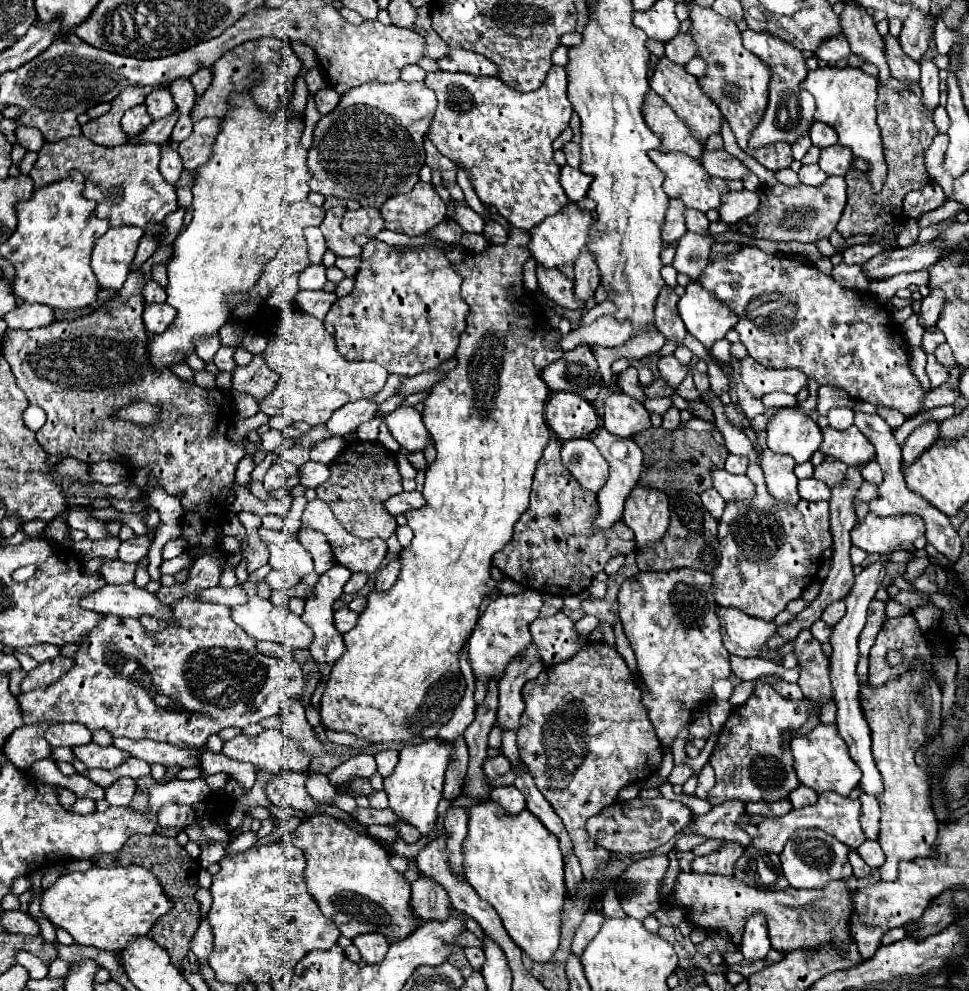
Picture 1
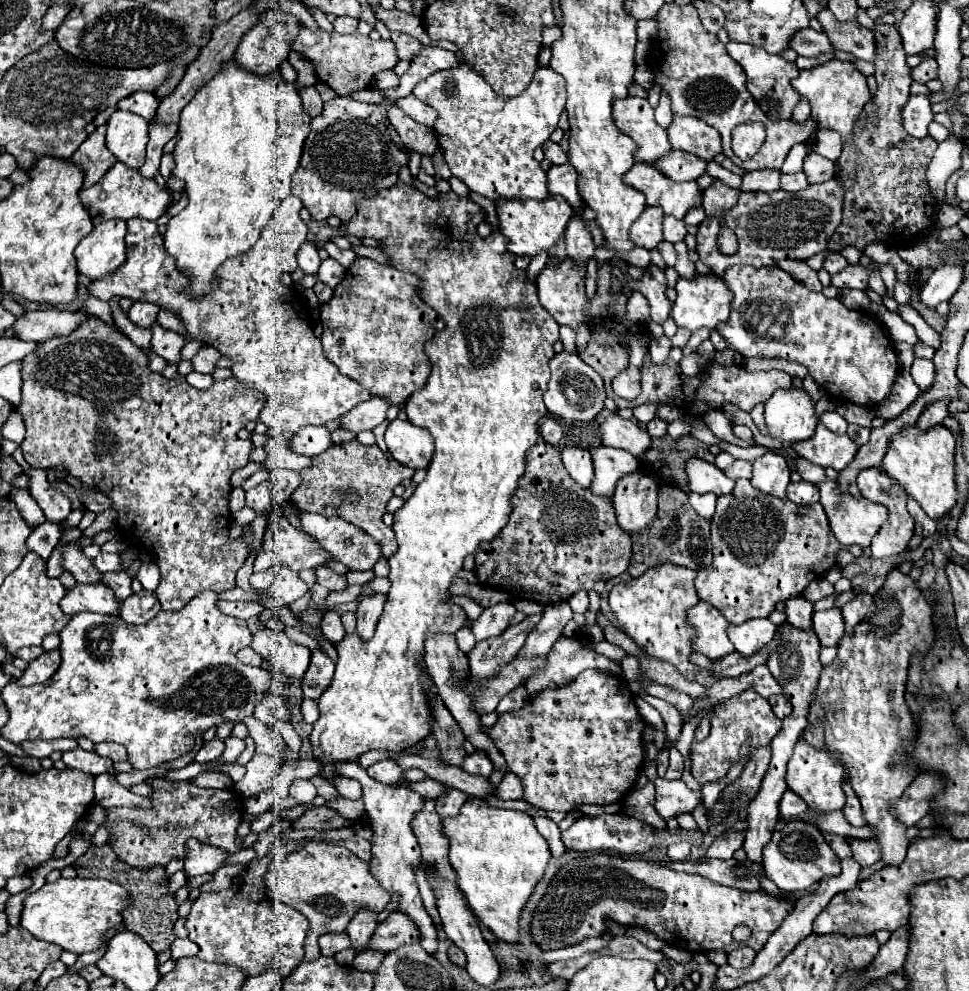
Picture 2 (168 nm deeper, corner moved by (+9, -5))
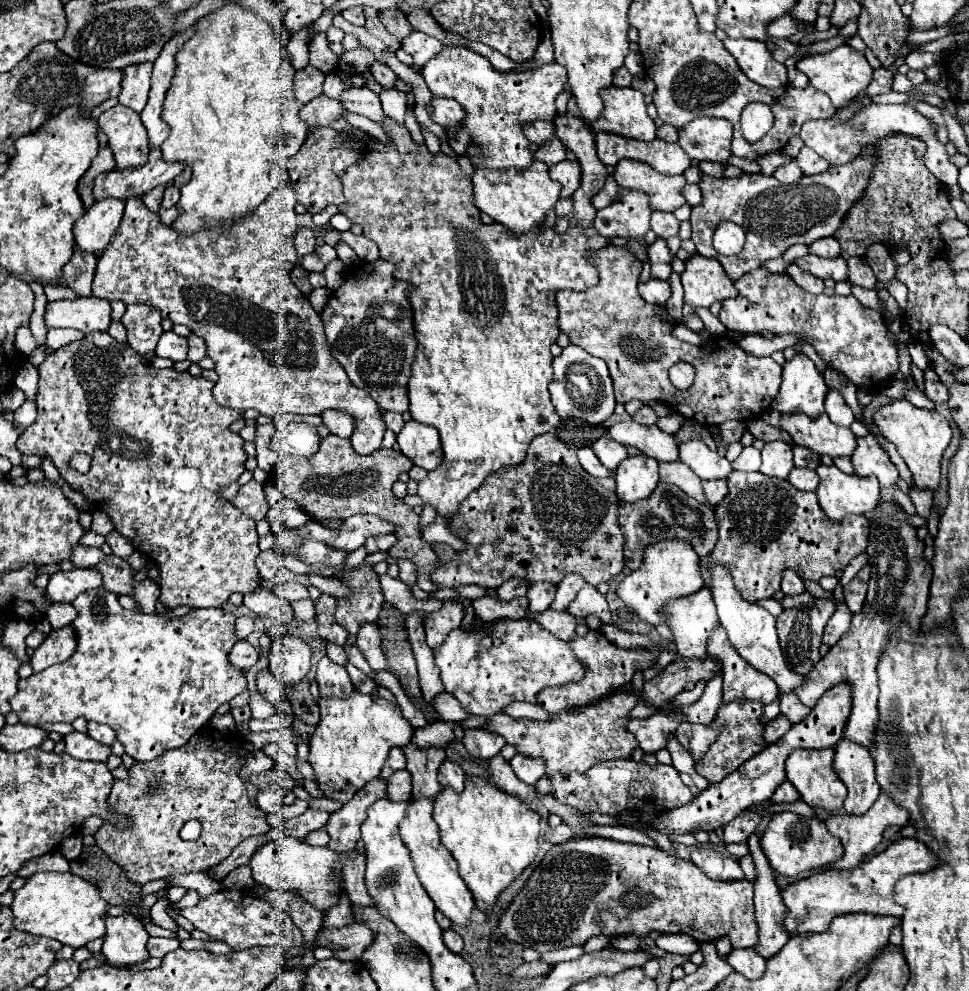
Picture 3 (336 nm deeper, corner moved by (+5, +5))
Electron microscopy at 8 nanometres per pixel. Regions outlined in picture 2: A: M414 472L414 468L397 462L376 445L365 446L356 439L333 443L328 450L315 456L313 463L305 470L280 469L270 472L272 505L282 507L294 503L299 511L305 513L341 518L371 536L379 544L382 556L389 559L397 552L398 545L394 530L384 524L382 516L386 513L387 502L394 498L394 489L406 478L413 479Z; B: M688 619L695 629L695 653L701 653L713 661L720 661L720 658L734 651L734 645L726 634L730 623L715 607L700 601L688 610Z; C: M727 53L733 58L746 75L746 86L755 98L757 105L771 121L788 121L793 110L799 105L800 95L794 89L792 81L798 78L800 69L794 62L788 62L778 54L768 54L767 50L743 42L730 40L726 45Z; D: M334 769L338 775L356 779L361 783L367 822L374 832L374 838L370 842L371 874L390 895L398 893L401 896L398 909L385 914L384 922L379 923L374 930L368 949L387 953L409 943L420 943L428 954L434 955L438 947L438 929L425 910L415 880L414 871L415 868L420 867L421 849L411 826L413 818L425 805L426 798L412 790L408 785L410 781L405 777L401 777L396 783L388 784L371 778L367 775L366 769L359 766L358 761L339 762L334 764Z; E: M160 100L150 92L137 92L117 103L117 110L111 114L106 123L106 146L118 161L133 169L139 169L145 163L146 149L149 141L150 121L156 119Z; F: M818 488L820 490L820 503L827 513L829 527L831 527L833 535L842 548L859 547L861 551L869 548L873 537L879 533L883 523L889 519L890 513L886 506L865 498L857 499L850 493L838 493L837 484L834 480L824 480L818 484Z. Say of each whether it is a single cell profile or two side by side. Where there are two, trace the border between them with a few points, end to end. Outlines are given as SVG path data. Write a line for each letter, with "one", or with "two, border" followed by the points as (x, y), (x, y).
A: two, border (300, 470), (302, 480), (290, 494), (290, 502)
B: one
C: one
D: two, border (398, 909), (404, 912), (416, 924), (420, 931), (420, 943)
E: two, border (118, 109), (127, 109), (138, 113), (149, 121)
F: one

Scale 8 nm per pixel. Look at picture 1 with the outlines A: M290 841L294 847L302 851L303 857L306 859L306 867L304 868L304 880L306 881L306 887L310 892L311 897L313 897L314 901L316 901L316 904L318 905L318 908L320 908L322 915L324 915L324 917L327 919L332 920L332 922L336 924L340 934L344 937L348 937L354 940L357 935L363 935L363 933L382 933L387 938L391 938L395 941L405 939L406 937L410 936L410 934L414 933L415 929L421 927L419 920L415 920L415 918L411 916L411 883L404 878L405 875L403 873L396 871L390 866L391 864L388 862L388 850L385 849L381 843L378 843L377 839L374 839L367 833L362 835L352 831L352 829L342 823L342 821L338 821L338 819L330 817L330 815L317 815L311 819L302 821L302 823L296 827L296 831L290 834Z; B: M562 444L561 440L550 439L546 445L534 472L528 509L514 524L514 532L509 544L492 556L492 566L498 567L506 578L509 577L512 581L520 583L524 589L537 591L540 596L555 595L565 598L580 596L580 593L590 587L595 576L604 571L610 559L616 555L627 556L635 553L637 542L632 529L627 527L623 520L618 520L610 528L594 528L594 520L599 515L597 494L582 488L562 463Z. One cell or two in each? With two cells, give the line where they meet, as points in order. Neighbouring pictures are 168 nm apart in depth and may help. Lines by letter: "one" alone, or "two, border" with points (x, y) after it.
A: one
B: one

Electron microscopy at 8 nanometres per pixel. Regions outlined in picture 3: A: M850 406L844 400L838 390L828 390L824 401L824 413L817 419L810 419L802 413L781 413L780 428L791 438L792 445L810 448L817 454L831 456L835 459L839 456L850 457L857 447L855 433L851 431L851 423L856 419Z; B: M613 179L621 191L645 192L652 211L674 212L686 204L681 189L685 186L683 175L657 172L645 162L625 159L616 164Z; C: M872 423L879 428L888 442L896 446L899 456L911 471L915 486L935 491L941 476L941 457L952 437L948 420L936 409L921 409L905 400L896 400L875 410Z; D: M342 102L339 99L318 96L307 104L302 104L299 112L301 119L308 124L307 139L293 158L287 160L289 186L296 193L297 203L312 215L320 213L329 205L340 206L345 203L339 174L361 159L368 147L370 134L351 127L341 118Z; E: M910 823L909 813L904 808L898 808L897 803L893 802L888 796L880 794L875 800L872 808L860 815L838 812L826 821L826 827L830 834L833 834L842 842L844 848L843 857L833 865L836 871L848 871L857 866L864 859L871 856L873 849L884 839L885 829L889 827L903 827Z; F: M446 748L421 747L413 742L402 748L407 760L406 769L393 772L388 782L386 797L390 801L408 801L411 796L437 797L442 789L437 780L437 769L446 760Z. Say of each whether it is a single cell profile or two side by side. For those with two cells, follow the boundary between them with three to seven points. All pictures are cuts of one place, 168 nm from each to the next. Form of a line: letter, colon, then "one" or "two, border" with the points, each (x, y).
A: two, border (825, 412), (833, 422), (849, 427)
B: one
C: one
D: one
E: one
F: two, border (406, 768), (411, 776), (412, 795)

